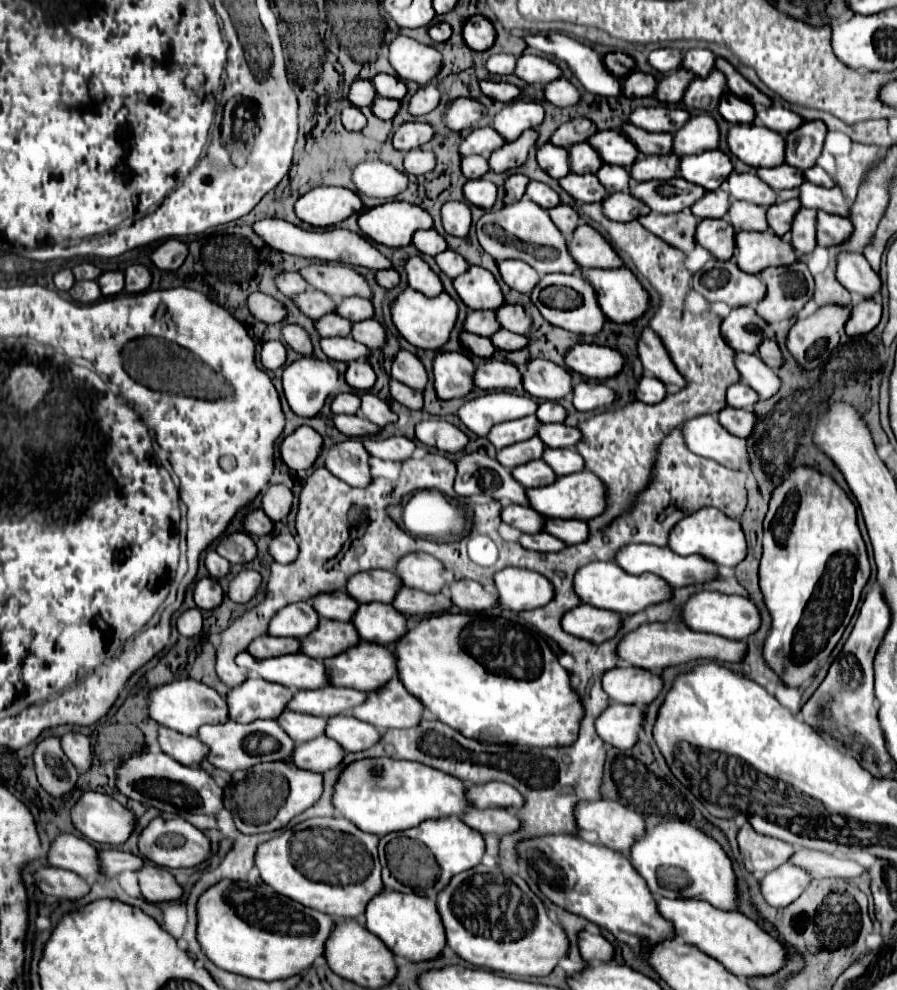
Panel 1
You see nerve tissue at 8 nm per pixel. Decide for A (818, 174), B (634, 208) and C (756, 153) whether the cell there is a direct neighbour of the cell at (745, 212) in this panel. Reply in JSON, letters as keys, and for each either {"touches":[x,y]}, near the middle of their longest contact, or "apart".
{"A":"apart","B":"apart","C":"apart"}

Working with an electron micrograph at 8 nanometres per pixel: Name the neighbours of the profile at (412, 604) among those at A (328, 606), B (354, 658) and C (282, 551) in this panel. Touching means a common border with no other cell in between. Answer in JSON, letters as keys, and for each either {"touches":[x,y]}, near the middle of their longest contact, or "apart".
{"A":"apart","B":"apart","C":"apart"}

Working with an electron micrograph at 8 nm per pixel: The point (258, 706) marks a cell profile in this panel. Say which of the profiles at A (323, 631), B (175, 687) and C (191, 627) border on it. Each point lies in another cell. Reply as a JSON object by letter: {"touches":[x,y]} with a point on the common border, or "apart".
{"A":"apart","B":{"touches":[228,708]},"C":"apart"}

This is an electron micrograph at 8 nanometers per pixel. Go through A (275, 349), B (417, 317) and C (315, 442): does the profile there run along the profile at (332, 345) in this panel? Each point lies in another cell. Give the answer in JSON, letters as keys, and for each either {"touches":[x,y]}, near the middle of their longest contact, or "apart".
{"A":"apart","B":"apart","C":"apart"}

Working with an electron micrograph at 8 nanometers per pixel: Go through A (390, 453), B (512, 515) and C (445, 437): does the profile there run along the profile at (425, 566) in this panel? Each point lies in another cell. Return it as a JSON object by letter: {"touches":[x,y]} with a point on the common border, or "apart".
{"A":"apart","B":"apart","C":"apart"}

